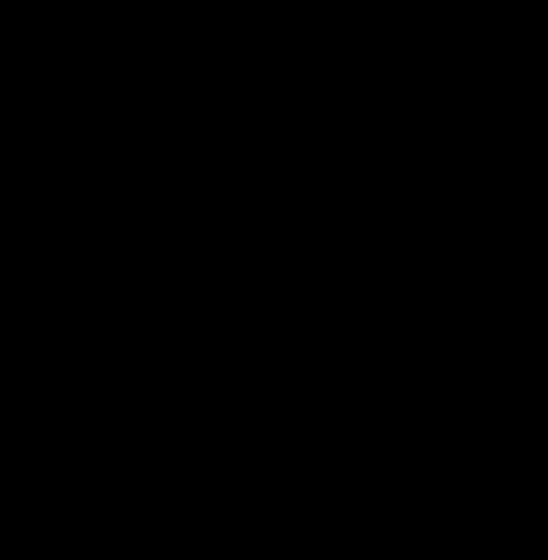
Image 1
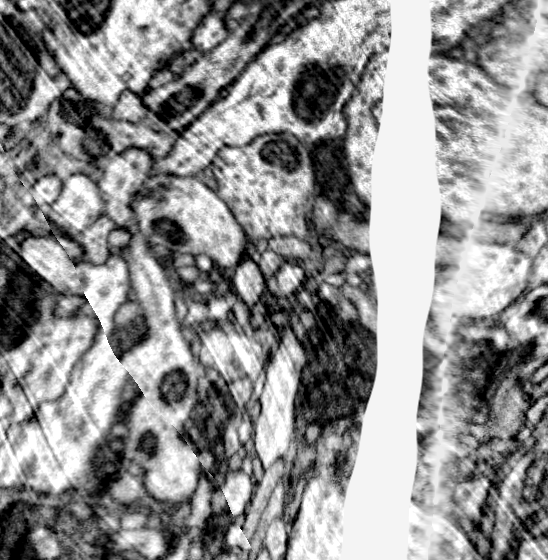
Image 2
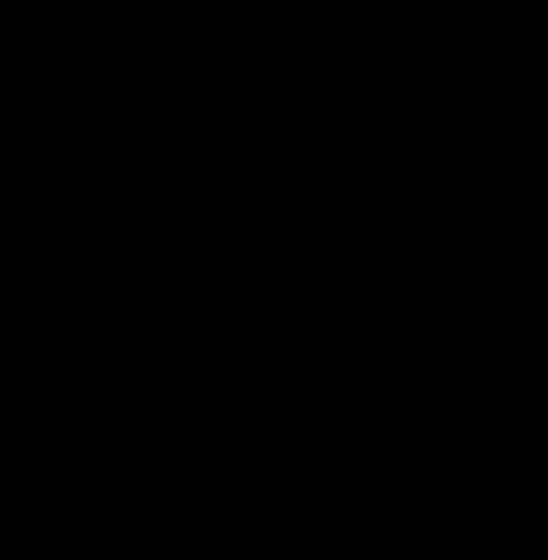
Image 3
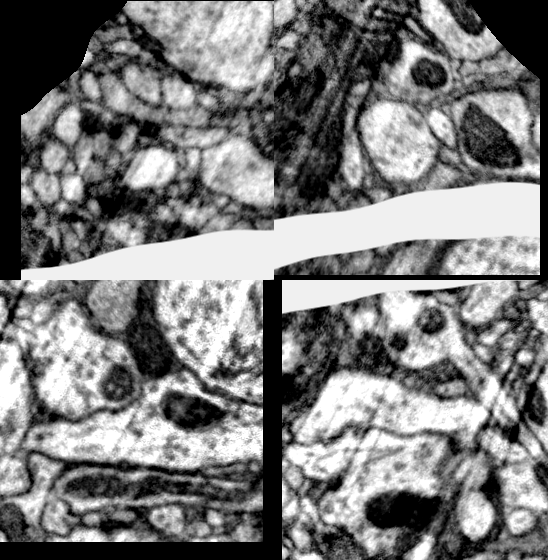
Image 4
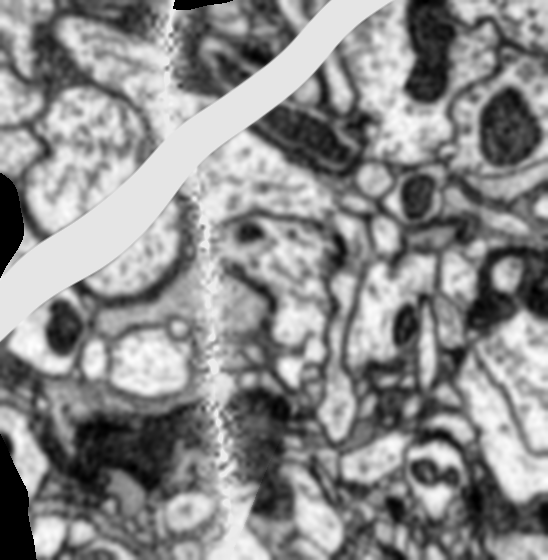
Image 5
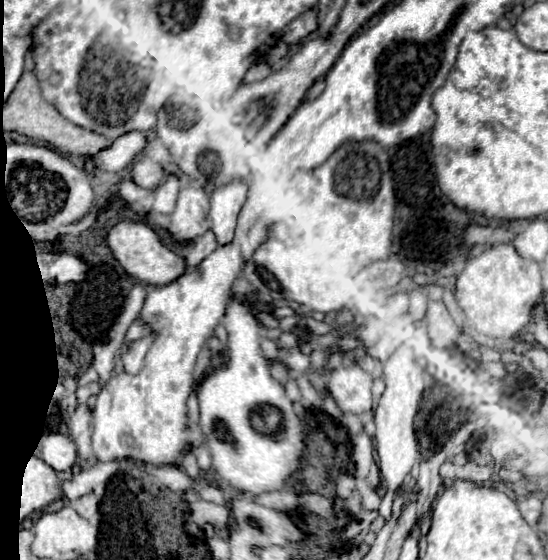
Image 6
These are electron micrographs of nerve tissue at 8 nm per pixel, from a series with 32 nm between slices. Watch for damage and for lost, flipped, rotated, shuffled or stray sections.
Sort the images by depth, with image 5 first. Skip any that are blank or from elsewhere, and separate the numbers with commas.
5, 4, 2, 6

